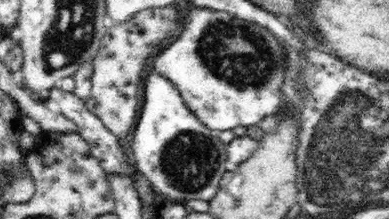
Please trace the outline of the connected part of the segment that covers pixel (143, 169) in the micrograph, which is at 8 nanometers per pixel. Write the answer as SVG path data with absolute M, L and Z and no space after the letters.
M153 71L147 78L147 90L145 90L145 106L143 114L139 118L139 124L133 132L133 141L128 149L137 171L141 173L158 194L167 194L169 201L185 202L187 200L213 200L216 192L219 192L219 184L223 176L230 170L228 163L228 151L226 145L219 138L220 131L207 128L187 108L183 97L171 81L163 77L161 73Z

